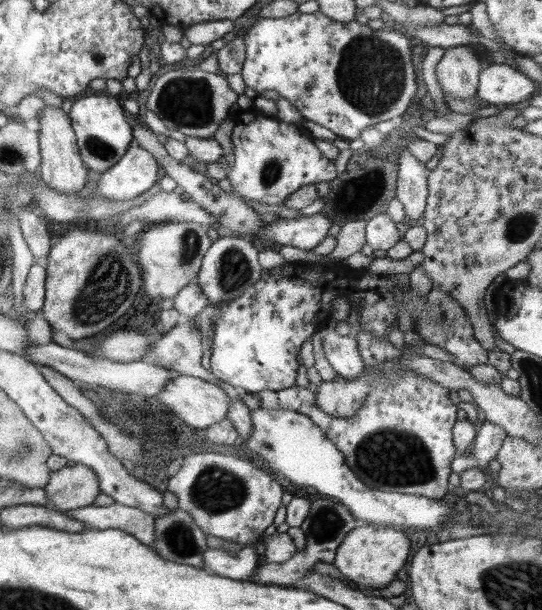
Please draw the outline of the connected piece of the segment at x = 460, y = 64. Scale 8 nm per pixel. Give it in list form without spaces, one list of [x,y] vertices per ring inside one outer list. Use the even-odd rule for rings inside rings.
[[[467,46],[446,48],[436,67],[436,76],[444,94],[468,99],[477,94],[480,61]]]

